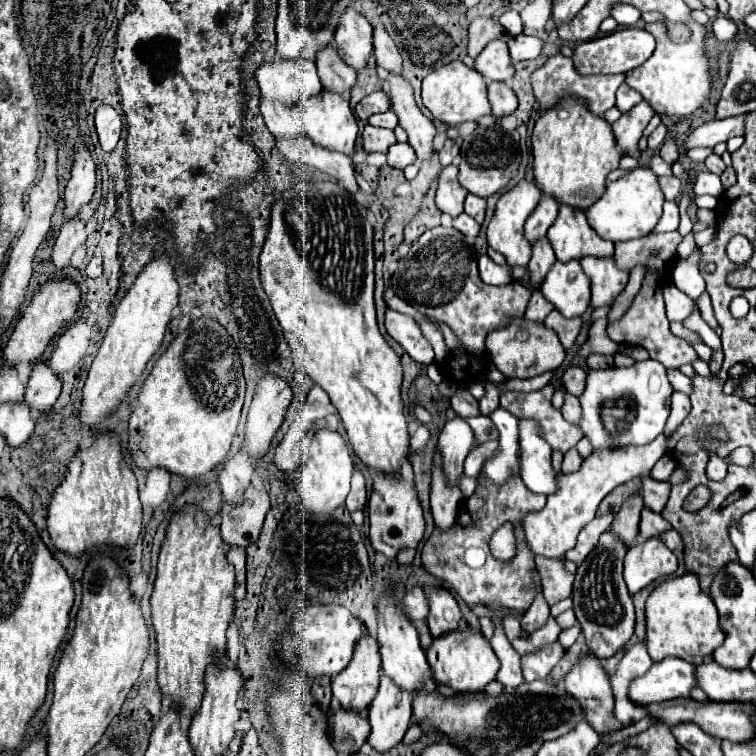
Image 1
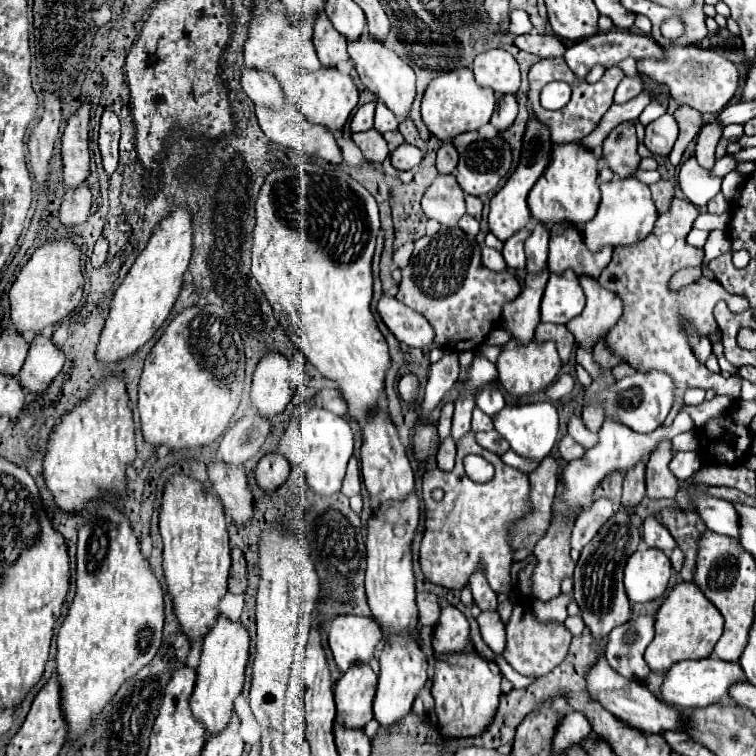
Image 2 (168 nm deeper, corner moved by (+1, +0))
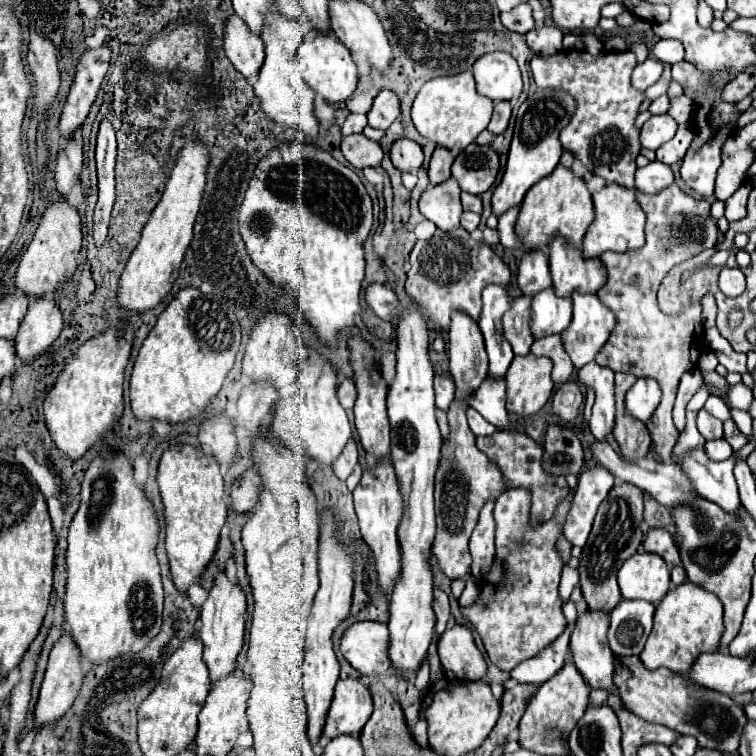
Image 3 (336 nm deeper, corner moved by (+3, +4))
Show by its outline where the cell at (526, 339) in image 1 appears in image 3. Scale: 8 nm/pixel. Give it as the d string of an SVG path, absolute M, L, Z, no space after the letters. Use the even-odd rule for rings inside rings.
M528 353L514 357L506 373L506 409L516 415L538 413L552 395L552 361Z

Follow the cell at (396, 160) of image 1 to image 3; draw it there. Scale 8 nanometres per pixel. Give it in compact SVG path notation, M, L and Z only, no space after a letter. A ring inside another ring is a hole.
M398 139L390 147L390 159L392 159L396 169L412 171L412 169L418 169L422 165L424 155L422 155L422 149L416 141Z

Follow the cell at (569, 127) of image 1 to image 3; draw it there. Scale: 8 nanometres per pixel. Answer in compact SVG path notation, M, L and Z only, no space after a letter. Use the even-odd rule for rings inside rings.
M558 163L556 169L548 177L544 177L544 181L538 181L526 193L526 197L520 205L516 231L522 235L522 243L526 249L544 247L550 243L550 239L554 235L568 237L568 241L572 245L582 247L582 237L584 237L586 229L590 227L592 219L594 219L594 201L592 201L592 195L588 191L584 179L574 175L572 169Z

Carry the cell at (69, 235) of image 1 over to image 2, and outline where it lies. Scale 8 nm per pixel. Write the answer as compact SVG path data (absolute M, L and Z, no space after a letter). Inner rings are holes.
M86 183L78 185L76 189L66 187L64 201L60 205L60 221L66 227L80 225L90 215L90 189Z

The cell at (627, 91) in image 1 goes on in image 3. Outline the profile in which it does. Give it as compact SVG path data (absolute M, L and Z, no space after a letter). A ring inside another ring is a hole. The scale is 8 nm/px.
M648 57L644 63L638 63L632 73L632 87L646 91L650 85L654 85L662 75L662 63L654 57Z

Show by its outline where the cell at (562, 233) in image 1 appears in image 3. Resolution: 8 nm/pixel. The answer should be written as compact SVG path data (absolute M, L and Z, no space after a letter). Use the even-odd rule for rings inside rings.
M560 235L548 243L548 259L554 291L560 297L570 297L572 291L596 293L606 283L602 261L598 257L584 259L582 251Z

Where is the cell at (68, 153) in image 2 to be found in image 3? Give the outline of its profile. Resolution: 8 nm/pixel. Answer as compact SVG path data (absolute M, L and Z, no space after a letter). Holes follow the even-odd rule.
M102 45L98 49L90 49L86 53L82 53L80 61L78 61L78 71L72 83L72 89L68 93L62 117L60 117L60 137L68 139L72 137L72 133L76 133L86 115L90 113L90 107L98 95L100 83L108 71L110 65L110 47Z

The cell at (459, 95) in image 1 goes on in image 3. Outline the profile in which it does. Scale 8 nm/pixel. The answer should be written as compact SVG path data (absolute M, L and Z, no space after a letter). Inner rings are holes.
M464 71L452 77L436 77L424 83L412 105L412 121L422 137L450 149L452 153L460 153L466 145L474 143L480 131L488 127L492 105L494 103L488 101L488 97L476 93L472 73Z

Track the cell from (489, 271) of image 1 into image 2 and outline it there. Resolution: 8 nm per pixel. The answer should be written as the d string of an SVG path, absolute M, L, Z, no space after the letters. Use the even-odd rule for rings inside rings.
M482 247L482 261L488 269L494 269L494 271L506 269L506 261L504 261L502 253L498 249L492 249L492 247Z

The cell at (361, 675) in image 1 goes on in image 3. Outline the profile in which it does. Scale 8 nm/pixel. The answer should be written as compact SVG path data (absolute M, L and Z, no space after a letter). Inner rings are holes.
M346 677L336 683L332 707L324 725L324 735L338 737L360 731L372 715L372 697L358 677Z

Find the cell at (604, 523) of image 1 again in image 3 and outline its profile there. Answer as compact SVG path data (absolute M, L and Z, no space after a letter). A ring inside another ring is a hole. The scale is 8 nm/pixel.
M602 465L588 467L578 481L578 489L572 501L572 509L568 513L564 525L564 537L582 547L590 535L592 521L596 517L596 509L608 497L608 491L614 487L614 475Z

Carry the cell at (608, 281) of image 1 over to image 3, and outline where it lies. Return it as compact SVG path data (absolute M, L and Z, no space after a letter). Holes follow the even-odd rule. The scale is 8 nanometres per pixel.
M574 293L572 301L574 317L570 327L562 333L562 339L572 363L580 369L594 361L596 353L612 333L616 317L592 293Z

